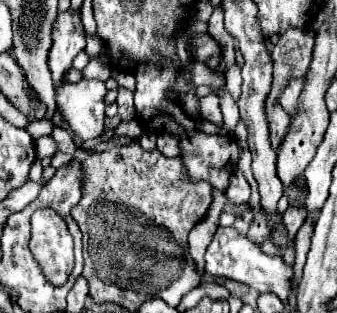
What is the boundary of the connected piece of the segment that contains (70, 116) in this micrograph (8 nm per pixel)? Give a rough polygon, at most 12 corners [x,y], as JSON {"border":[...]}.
{"border":[[102,81],[66,83],[56,103],[82,141],[104,133]]}

